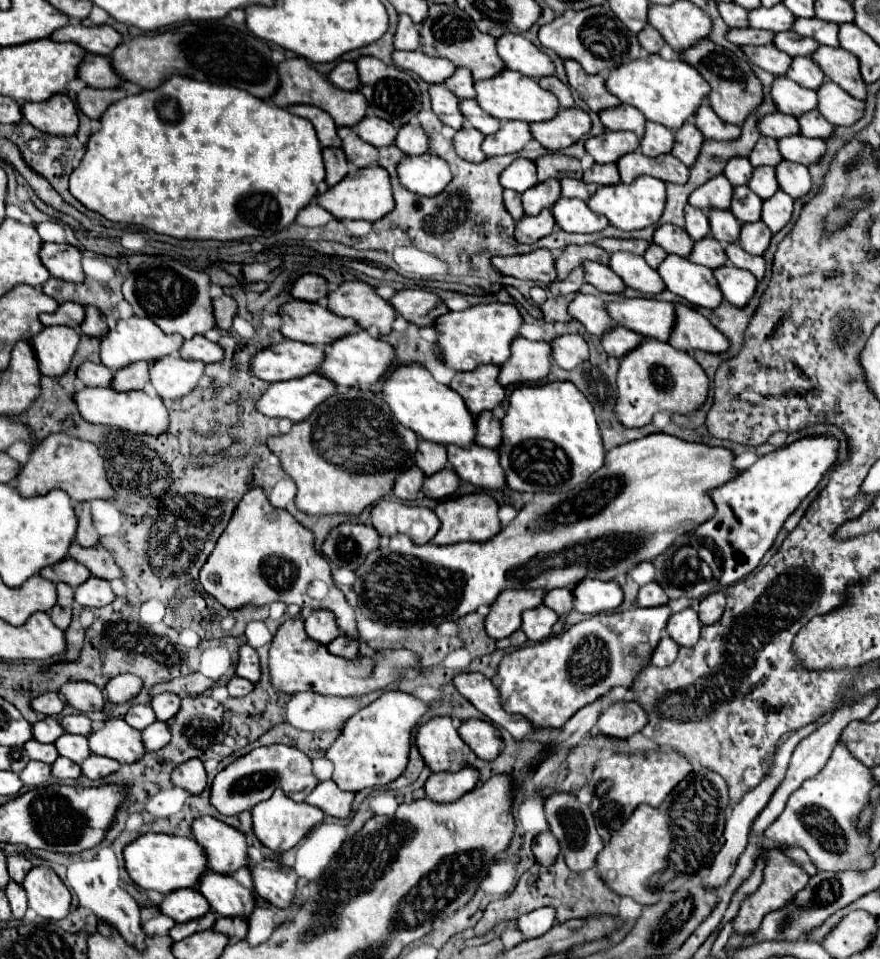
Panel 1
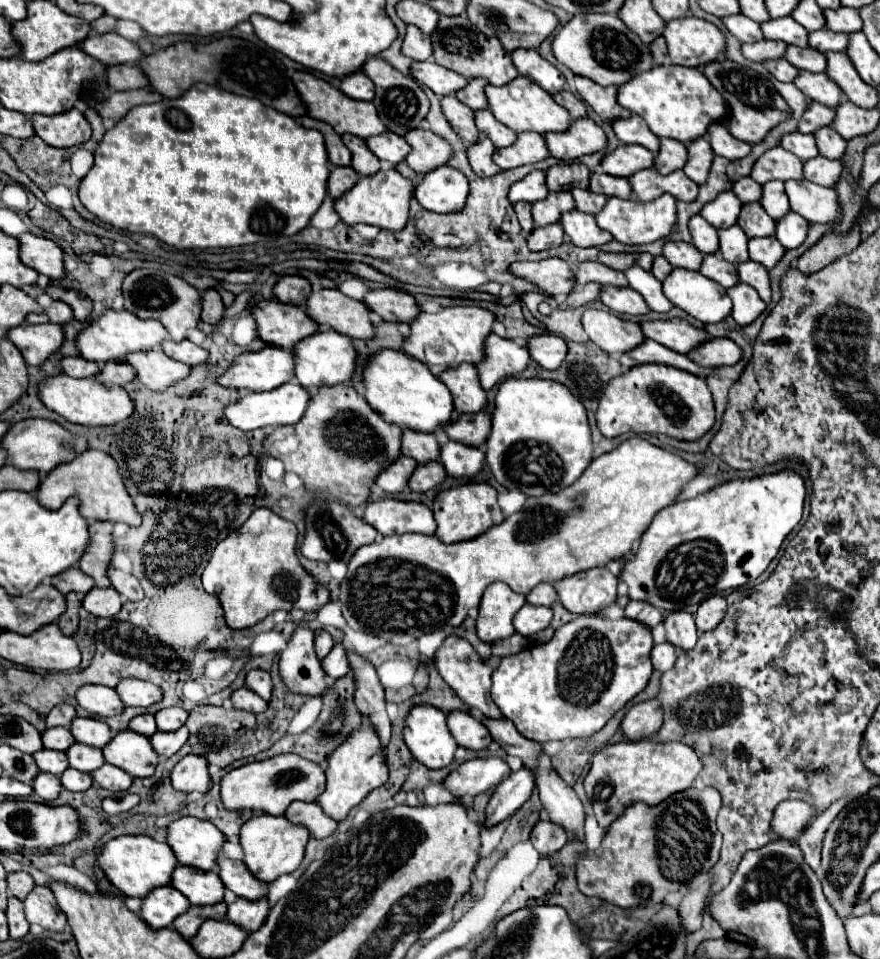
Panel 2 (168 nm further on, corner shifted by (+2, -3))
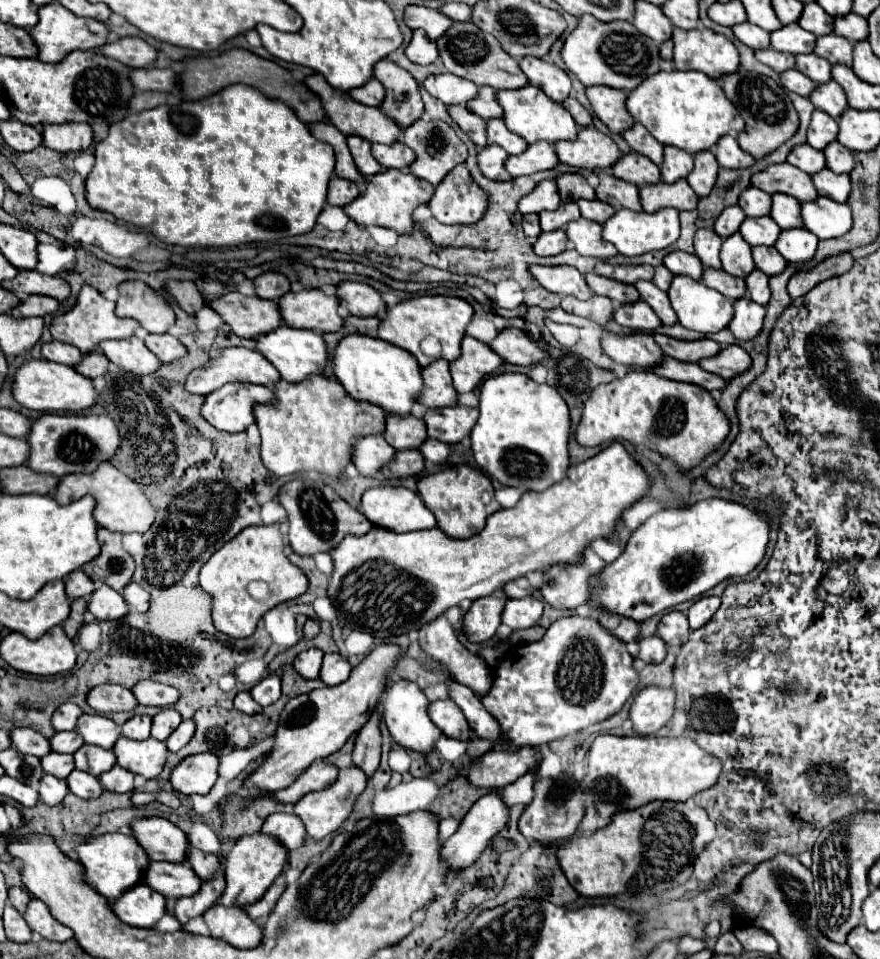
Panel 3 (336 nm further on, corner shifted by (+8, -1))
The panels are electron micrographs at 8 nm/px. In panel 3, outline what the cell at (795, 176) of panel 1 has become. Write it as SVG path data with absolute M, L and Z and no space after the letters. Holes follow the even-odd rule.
M819 196L815 202L803 202L801 214L805 228L813 232L819 240L843 236L853 228L849 206L833 202L825 196Z

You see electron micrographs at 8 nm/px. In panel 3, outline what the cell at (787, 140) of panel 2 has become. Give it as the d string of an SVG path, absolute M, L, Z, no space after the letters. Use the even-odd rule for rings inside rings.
M807 144L797 146L797 148L789 154L787 162L793 164L793 166L797 166L799 170L803 170L803 172L807 172L807 174L817 174L817 170L827 168L827 166L825 166L825 156L823 156L823 152L813 150L813 148L807 146Z

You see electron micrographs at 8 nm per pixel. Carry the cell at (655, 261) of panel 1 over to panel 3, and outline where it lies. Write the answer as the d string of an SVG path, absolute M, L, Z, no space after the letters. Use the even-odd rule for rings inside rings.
M657 266L657 268L655 268L653 284L655 284L657 288L661 288L663 292L667 292L667 290L669 290L669 286L671 286L671 280L673 280L673 274L671 274L665 266Z

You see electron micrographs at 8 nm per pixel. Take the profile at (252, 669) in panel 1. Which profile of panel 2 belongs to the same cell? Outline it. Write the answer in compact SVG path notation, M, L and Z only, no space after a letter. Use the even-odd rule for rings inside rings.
M249 670L245 676L245 686L257 692L263 700L271 698L271 676L265 670Z

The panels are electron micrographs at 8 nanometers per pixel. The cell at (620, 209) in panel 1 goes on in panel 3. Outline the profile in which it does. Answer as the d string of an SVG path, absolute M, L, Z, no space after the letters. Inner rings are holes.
M663 208L657 214L619 210L615 216L611 216L603 224L603 238L607 242L611 242L619 250L619 254L623 254L623 256L641 256L645 252L669 248L671 244L677 242L679 232L681 232L679 210L673 210L673 208Z

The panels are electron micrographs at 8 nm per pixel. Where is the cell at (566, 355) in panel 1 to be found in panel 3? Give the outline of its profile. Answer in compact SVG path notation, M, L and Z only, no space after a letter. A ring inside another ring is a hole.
M505 328L497 334L493 342L489 342L489 348L497 352L505 362L517 364L517 366L531 366L545 358L545 352L537 342L533 342L525 332L519 328Z

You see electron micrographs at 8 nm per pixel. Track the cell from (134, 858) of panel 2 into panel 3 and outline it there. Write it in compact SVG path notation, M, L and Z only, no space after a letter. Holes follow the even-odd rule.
M119 832L89 838L83 844L79 844L75 848L75 852L77 852L79 862L83 864L83 870L85 870L83 880L93 890L97 890L99 894L103 894L109 900L119 898L125 890L135 886L149 866L149 858L147 858L145 850L137 844L137 840L129 834L119 834Z

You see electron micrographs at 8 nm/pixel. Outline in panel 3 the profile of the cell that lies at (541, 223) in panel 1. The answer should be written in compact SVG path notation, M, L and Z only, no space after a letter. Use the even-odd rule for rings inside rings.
M563 230L543 232L533 248L539 256L557 256L567 250L567 234Z

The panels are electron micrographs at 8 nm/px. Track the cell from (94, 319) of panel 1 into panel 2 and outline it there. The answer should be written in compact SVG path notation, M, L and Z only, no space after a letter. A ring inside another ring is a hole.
M47 286L45 288L55 300L61 300L65 304L69 304L75 312L75 320L85 322L91 316L91 300L79 292L73 290L65 290L65 288L57 288L57 286Z

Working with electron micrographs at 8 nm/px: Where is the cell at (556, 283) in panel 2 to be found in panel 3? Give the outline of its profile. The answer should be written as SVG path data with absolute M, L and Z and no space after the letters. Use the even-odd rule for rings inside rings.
M531 266L529 272L549 292L575 296L579 300L589 300L593 296L581 272L573 266Z

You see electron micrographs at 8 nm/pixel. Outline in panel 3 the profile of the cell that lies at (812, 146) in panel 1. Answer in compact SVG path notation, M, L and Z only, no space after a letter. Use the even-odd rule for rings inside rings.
M825 168L817 174L813 174L811 178L821 196L827 196L835 202L847 204L849 194L851 194L851 180L847 174L833 174L829 168Z

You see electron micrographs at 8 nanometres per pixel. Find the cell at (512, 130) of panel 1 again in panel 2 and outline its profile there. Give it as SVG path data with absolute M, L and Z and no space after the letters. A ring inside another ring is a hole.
M523 132L523 134L517 134L517 142L511 148L497 148L495 164L501 170L507 170L507 168L539 162L547 156L549 156L549 150L545 146L543 136L533 132Z

